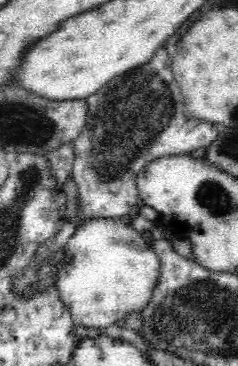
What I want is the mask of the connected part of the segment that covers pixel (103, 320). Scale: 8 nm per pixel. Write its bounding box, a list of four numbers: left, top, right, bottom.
[56,217,160,328]

